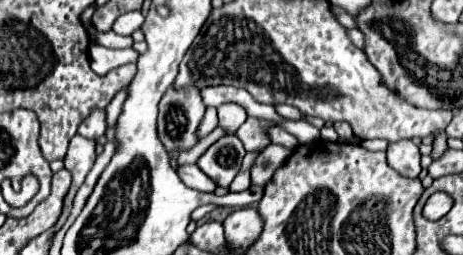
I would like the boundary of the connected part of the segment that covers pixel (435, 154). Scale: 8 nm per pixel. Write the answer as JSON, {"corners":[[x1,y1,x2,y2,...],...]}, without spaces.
{"corners":[[439,131,433,139,433,151,431,151,431,157,433,160,437,160,447,151,447,133,445,131]]}

